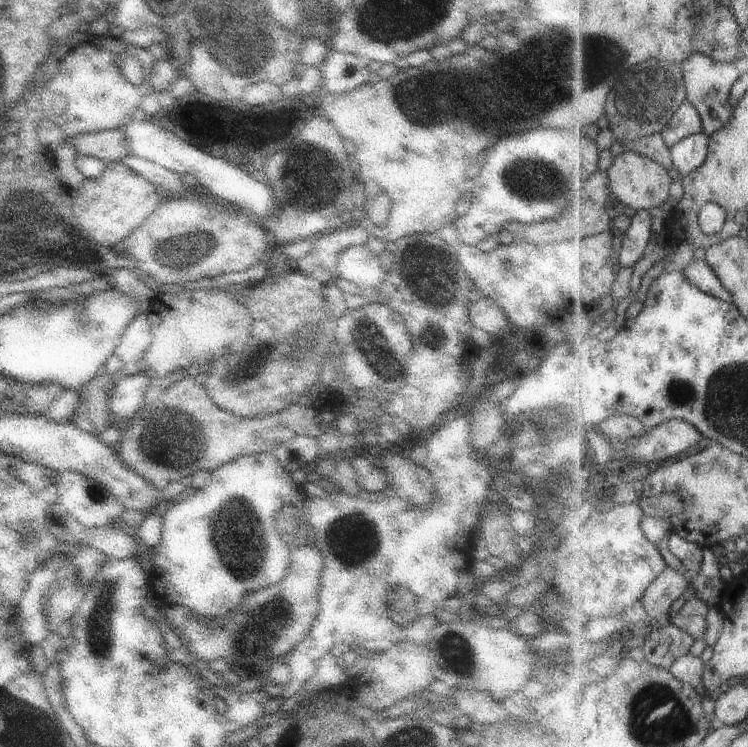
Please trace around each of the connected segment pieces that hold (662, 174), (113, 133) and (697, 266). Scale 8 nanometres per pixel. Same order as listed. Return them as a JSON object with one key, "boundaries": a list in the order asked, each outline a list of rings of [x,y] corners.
{"boundaries":[[[[626,150],[621,156],[614,160],[607,160],[607,171],[610,174],[610,186],[612,186],[615,203],[636,214],[642,210],[654,210],[664,205],[670,198],[672,184],[679,177],[675,171],[665,168],[660,162],[652,160],[646,155]]],[[[109,129],[97,133],[81,133],[67,138],[78,151],[78,155],[88,155],[106,163],[120,162],[129,155],[130,148],[126,142],[126,134],[120,129]]],[[[692,259],[687,266],[684,266],[681,272],[684,272],[684,276],[686,276],[692,284],[696,284],[698,288],[702,288],[704,292],[713,294],[718,298],[722,298],[722,300],[732,302],[732,294],[724,288],[720,276],[716,274],[716,271],[708,264],[707,260]]]]}

